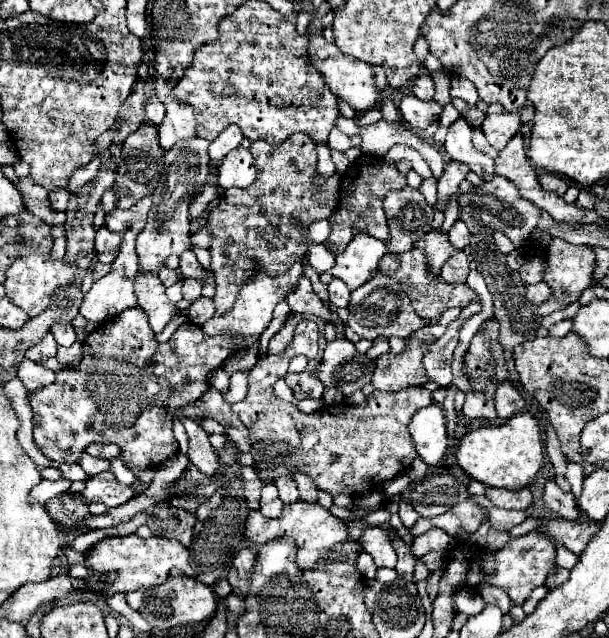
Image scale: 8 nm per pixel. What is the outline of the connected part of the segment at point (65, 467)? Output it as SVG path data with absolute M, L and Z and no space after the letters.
M59 464L57 466L61 470L61 476L75 482L75 480L87 480L89 476L85 474L85 470L79 464Z

